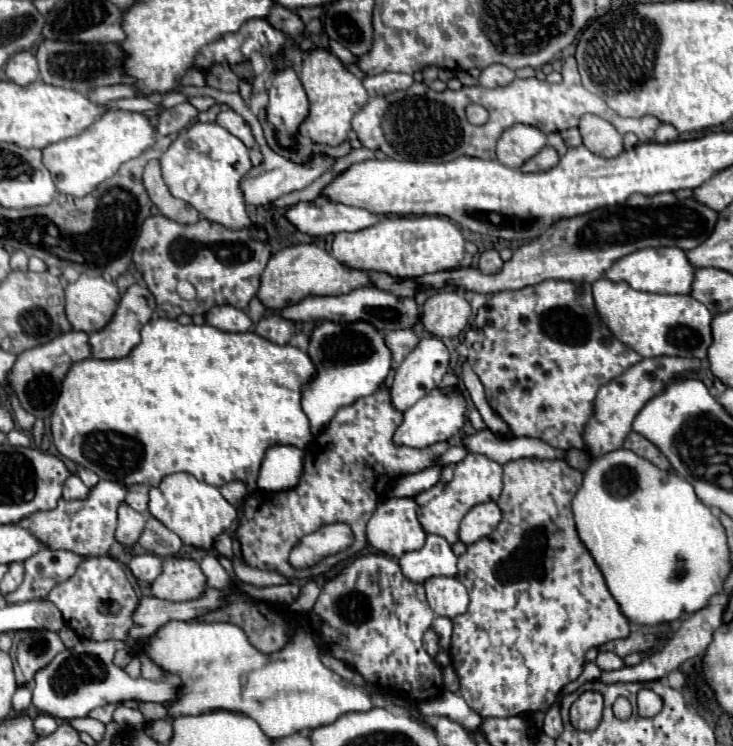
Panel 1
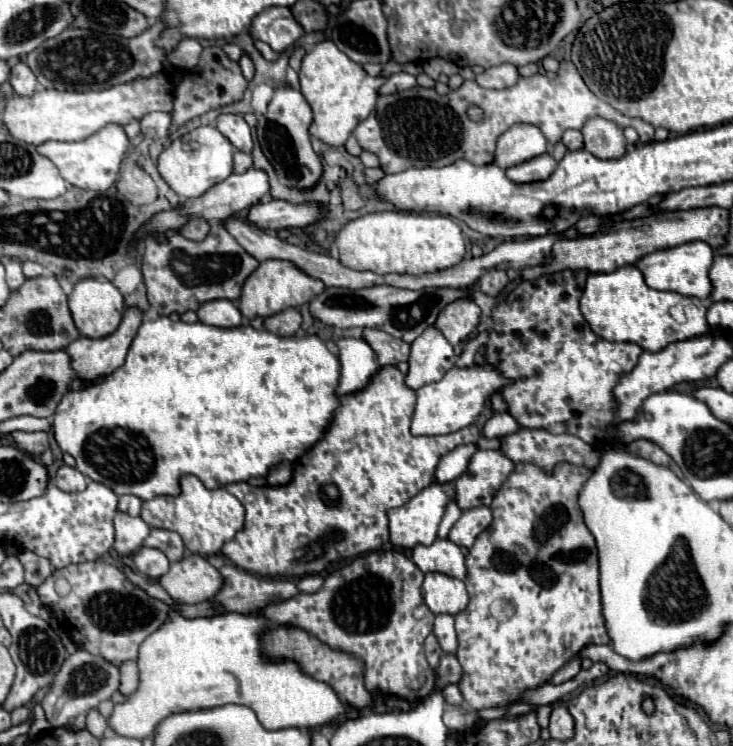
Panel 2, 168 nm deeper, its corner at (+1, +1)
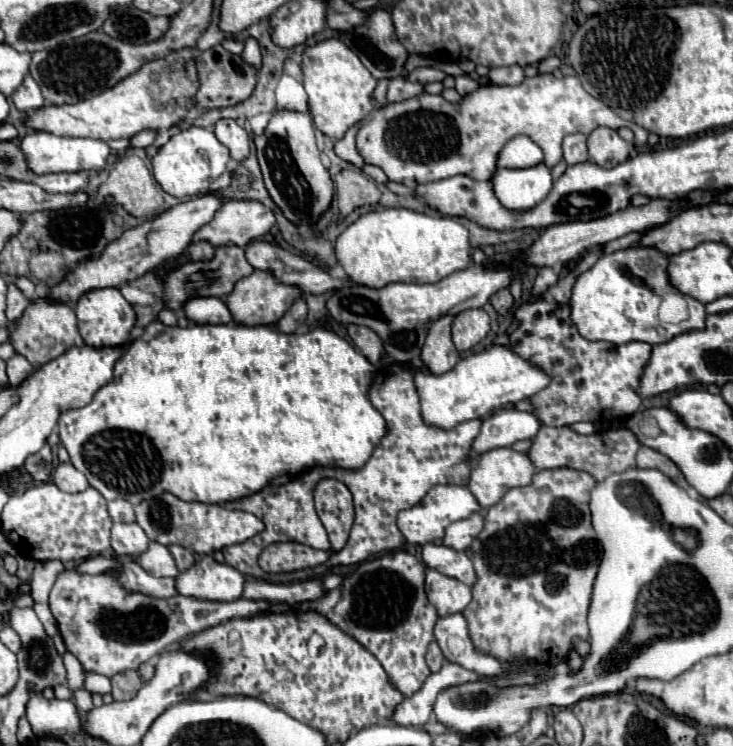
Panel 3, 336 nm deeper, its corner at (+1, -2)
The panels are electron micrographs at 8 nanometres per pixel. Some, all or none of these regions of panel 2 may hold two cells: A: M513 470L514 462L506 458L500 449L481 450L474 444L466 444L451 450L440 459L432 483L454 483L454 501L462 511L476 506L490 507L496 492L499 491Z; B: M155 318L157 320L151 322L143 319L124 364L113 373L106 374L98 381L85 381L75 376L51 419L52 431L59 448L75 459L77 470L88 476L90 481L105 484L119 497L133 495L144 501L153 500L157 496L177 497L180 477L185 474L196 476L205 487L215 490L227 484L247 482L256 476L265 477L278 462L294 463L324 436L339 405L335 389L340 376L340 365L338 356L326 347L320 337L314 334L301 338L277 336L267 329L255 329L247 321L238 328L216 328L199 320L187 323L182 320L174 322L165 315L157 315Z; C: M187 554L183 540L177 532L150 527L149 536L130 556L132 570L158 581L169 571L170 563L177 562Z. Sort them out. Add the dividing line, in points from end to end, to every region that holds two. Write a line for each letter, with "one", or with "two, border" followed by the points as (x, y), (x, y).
A: two, border (478, 450), (468, 459), (465, 469), (454, 482)
B: one
C: two, border (143, 545), (157, 548), (170, 562)

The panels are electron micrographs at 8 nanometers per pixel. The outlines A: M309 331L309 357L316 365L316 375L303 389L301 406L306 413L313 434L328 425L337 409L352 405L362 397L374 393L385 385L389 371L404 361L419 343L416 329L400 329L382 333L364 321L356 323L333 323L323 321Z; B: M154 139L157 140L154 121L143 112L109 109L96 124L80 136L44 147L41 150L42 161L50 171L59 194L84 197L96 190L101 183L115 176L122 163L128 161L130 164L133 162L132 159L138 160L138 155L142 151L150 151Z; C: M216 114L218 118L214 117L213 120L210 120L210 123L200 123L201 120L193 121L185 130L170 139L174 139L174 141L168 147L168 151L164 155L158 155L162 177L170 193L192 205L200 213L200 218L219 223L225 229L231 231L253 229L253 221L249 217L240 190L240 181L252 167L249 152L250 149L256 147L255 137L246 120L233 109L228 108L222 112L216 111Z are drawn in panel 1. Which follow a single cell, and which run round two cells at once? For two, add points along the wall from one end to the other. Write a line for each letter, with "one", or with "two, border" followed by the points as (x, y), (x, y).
A: two, border (383, 333), (384, 344), (390, 353), (391, 361), (394, 365)
B: one
C: two, border (213, 120), (236, 136), (249, 149)

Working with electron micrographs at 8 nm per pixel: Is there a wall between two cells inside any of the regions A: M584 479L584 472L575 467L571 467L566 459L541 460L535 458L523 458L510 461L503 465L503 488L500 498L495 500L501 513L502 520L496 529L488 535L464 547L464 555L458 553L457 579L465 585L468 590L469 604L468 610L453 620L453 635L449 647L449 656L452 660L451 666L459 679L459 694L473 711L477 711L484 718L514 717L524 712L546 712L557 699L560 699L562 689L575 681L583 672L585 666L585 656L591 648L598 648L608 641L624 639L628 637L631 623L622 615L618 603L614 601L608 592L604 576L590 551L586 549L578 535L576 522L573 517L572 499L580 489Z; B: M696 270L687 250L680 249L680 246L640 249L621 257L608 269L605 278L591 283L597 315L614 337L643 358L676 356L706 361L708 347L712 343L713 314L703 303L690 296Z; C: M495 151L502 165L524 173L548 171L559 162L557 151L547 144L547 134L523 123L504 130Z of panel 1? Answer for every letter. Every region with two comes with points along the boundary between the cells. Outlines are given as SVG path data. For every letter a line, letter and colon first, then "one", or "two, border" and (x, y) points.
A: one
B: two, border (604, 278), (611, 281), (623, 280), (637, 290), (689, 294)
C: two, border (546, 143), (532, 156), (518, 167)

